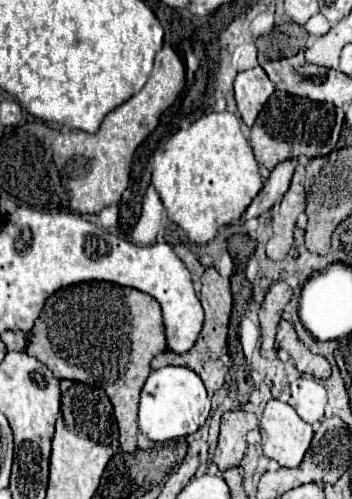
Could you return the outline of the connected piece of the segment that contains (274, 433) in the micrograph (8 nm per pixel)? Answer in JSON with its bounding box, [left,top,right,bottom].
[260,399,312,467]

